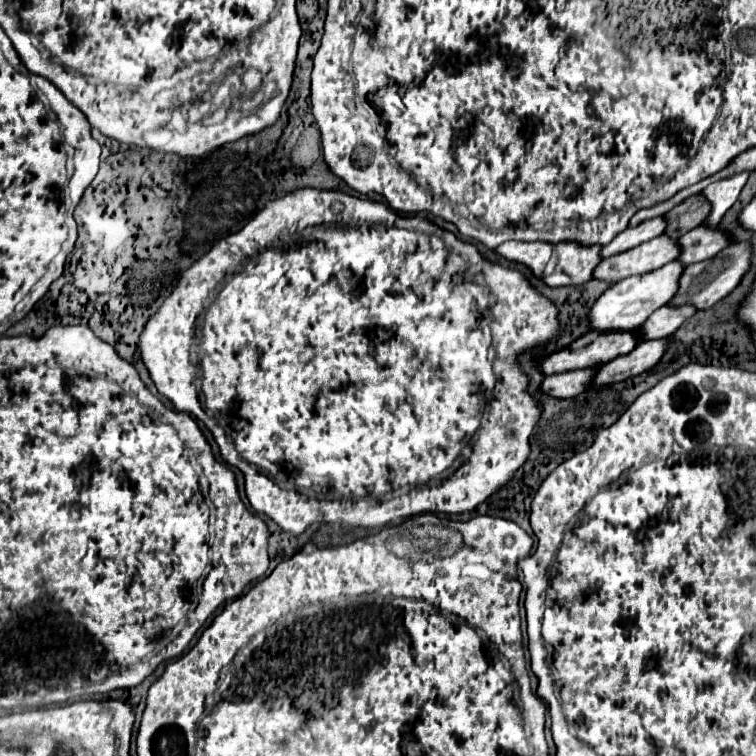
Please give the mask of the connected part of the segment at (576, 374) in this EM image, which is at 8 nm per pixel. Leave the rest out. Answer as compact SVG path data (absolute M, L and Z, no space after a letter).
M569 370L569 372L553 374L543 380L541 388L543 388L543 392L547 392L555 398L577 396L583 390L587 390L587 386L591 384L595 374L597 374L597 370Z

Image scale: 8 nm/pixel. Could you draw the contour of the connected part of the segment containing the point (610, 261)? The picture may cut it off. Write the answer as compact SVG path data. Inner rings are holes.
M661 234L649 242L643 242L633 250L615 254L613 258L605 258L595 268L593 276L607 282L619 282L627 276L657 270L671 260L677 260L677 240L665 238L665 234Z

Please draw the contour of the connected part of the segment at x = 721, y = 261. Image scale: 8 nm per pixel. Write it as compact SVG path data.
M735 242L735 244L727 246L725 250L721 250L717 256L713 256L705 262L687 266L687 270L683 272L681 282L679 282L679 292L675 294L675 298L669 304L673 304L673 306L693 304L697 310L711 308L715 302L723 300L751 270L751 256L753 256L753 246L749 242Z

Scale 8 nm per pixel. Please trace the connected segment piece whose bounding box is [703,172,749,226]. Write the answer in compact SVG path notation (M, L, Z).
M745 172L745 174L735 174L733 178L725 178L725 180L721 180L721 182L713 182L713 184L709 184L709 186L703 190L703 194L709 198L709 202L711 202L711 206L713 206L709 218L705 220L707 224L717 226L717 224L721 222L723 214L737 202L739 192L743 190L747 178L749 178L749 172Z

